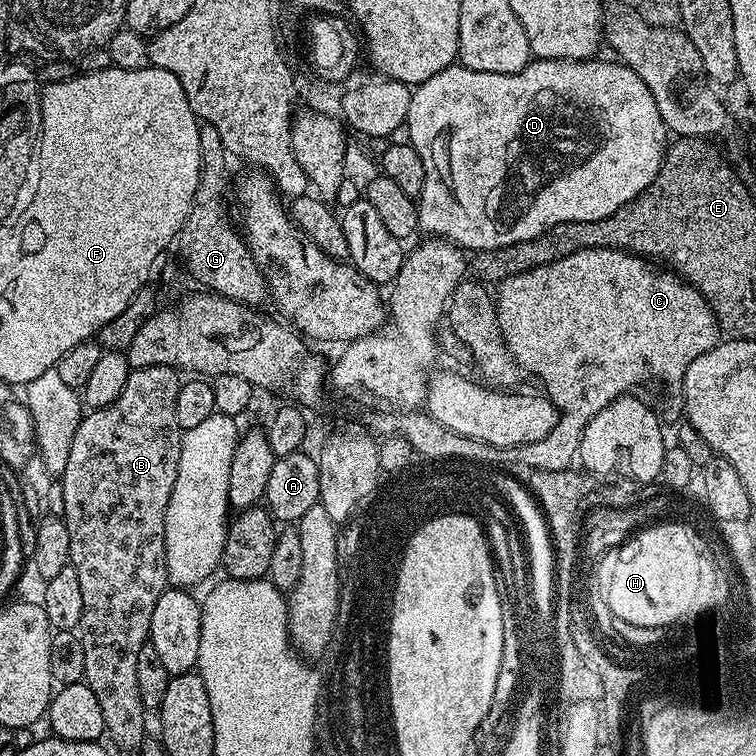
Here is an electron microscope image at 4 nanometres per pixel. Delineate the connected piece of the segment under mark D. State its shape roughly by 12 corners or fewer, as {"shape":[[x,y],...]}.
{"shape":[[612,58],[412,88],[419,231],[594,222],[670,143]]}

